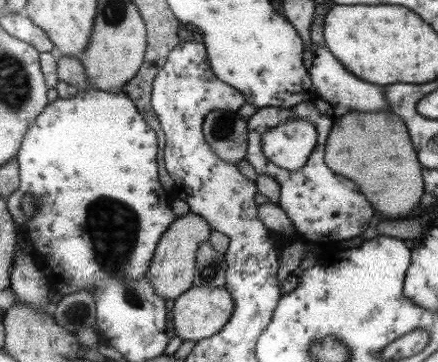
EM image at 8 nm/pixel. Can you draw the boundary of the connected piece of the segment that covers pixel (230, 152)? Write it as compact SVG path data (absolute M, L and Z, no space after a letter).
M213 110L205 118L203 134L224 162L237 165L247 157L249 122L237 111Z

